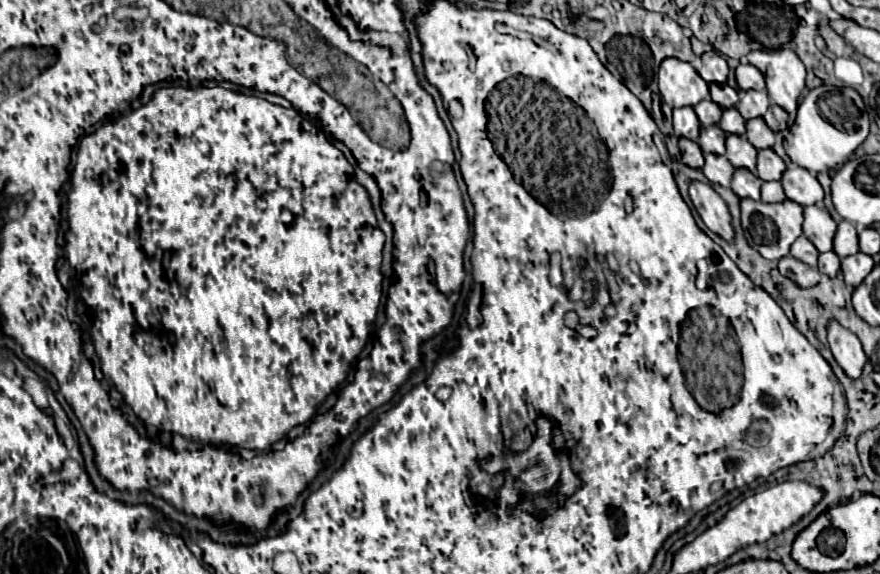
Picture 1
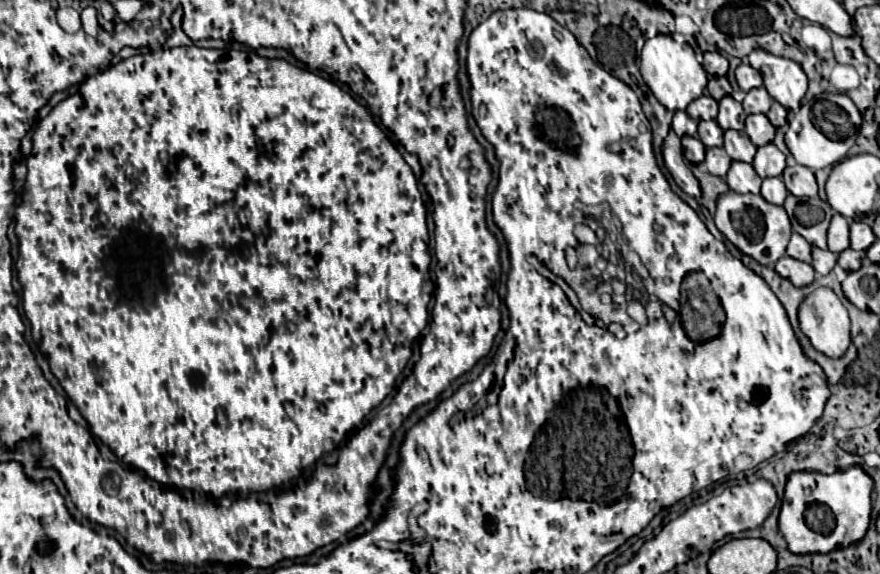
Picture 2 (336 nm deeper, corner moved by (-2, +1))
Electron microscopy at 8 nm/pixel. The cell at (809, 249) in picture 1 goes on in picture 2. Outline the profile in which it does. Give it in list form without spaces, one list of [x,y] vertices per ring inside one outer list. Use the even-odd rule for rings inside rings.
[[[793,232],[789,244],[787,244],[787,256],[795,258],[795,260],[803,260],[803,262],[811,262],[811,244],[799,236],[797,232]]]

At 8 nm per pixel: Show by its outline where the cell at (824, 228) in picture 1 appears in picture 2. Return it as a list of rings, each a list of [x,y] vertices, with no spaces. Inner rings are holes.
[[[787,194],[783,208],[789,214],[793,230],[809,240],[811,246],[827,248],[827,228],[831,220],[831,206],[819,198],[797,198]]]

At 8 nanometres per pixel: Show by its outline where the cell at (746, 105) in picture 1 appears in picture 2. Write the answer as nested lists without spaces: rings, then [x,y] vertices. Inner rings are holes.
[[[761,86],[761,88],[753,88],[747,92],[745,100],[743,100],[743,108],[747,114],[767,114],[769,108],[771,108],[771,102],[773,98],[767,94],[767,90]]]

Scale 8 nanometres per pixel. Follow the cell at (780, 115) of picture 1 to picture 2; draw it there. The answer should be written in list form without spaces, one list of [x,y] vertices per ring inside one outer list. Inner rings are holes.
[[[777,101],[773,102],[767,116],[769,116],[769,120],[771,120],[777,128],[785,125],[785,122],[787,122],[787,110],[785,110]],[[775,104],[777,104],[777,106],[775,106]]]

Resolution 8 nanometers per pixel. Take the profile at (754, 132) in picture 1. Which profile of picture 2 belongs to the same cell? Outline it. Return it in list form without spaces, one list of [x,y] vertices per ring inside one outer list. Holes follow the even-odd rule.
[[[751,114],[751,116],[747,116],[745,134],[751,138],[751,142],[755,146],[765,146],[765,144],[773,142],[775,126],[767,120],[765,114]]]

